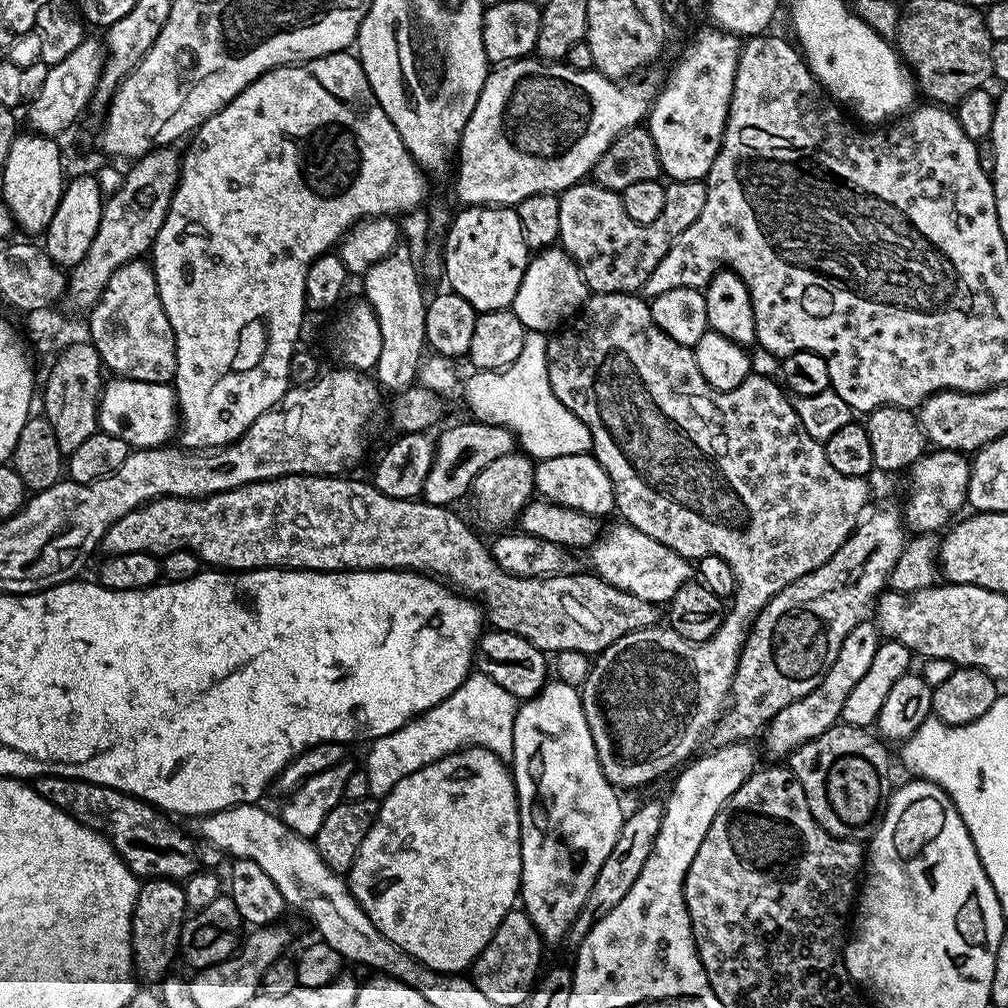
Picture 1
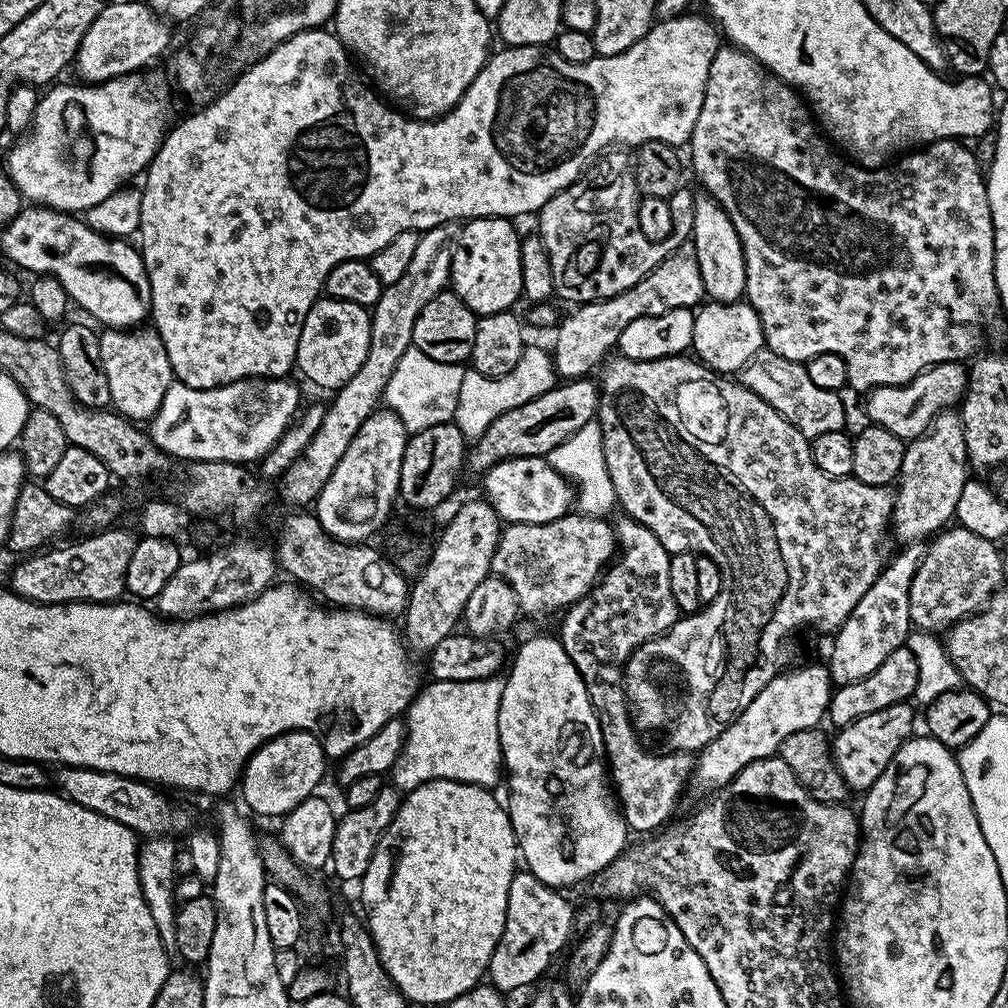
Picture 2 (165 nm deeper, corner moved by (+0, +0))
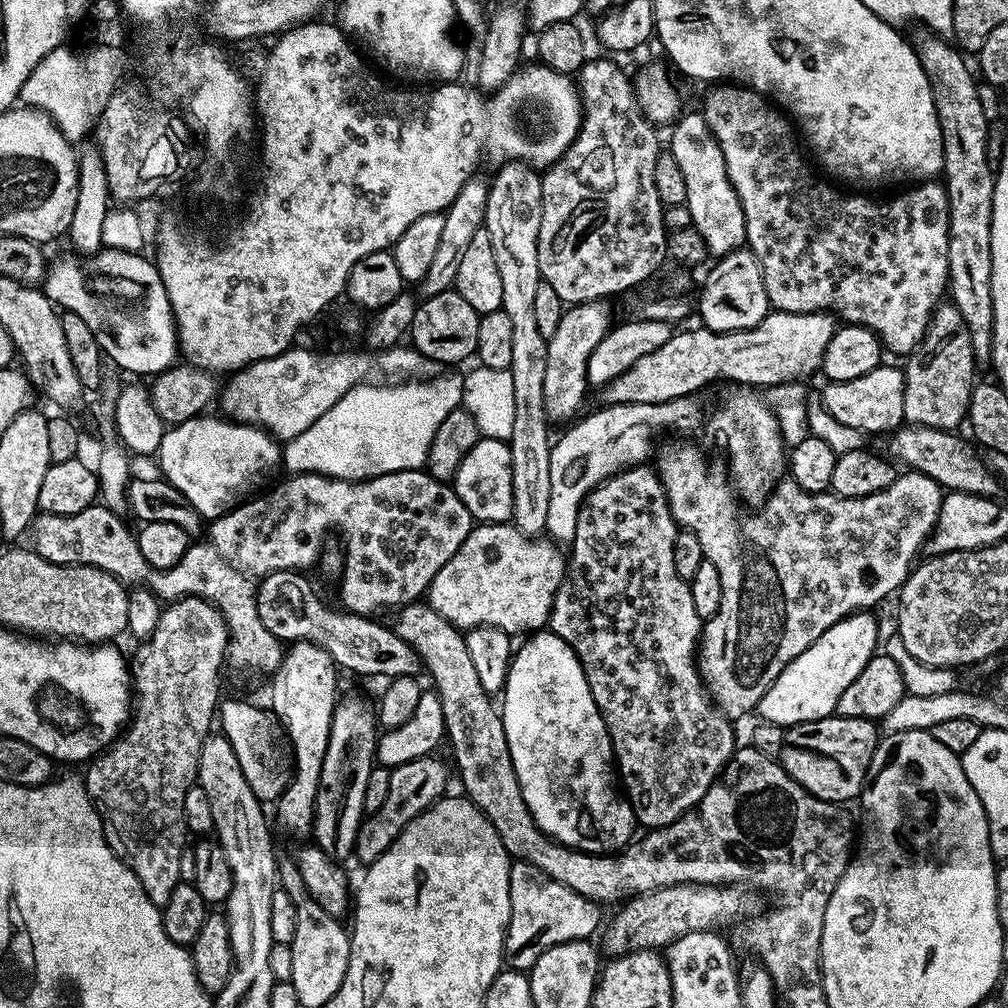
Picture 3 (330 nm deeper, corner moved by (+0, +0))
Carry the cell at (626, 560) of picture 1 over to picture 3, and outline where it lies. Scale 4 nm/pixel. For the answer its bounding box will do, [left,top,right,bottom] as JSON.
[426,522,566,633]

